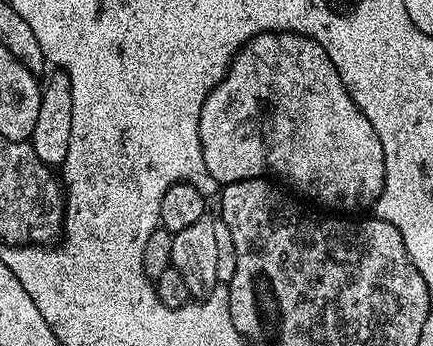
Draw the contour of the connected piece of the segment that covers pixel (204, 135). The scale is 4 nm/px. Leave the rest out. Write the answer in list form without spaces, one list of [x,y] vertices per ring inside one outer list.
[[[264,31],[236,52],[224,79],[202,105],[198,133],[206,169],[220,185],[243,179],[285,179],[301,187],[314,202],[341,207],[344,213],[371,208],[384,188],[382,141],[378,141],[374,125],[350,97],[326,49],[295,31]]]

